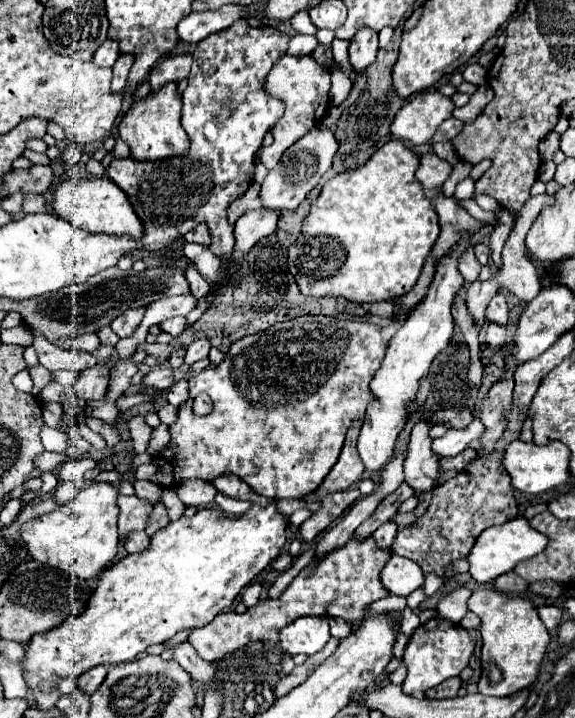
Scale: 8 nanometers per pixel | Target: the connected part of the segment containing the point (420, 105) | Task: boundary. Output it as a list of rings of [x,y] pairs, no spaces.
[[[422,91],[414,95],[394,117],[390,131],[396,139],[420,145],[428,143],[436,129],[452,117],[454,103],[440,91]]]

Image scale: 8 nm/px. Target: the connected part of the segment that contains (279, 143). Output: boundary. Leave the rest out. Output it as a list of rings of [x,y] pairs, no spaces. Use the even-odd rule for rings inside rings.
[[[282,55],[274,67],[270,69],[266,83],[264,83],[264,91],[266,95],[278,99],[284,103],[286,111],[284,115],[278,119],[278,123],[270,129],[274,143],[270,147],[264,147],[260,153],[260,161],[266,169],[276,167],[276,163],[280,161],[282,153],[296,143],[302,135],[306,135],[316,123],[322,121],[324,113],[326,113],[326,105],[328,105],[328,91],[330,91],[330,71],[322,65],[316,63],[316,59],[312,55],[302,55],[302,57],[292,57],[292,55]]]

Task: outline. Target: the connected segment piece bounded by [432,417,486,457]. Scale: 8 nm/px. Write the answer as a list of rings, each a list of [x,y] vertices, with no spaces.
[[[472,419],[468,427],[456,431],[456,429],[450,429],[444,437],[440,439],[434,439],[434,453],[438,453],[440,457],[454,457],[458,453],[462,453],[464,449],[470,447],[470,441],[474,441],[476,437],[482,437],[482,433],[486,433],[482,421]]]

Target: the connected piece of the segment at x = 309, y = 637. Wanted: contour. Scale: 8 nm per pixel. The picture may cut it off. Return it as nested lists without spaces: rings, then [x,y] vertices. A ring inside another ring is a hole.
[[[302,617],[280,631],[280,645],[290,655],[318,653],[328,639],[328,617]]]

